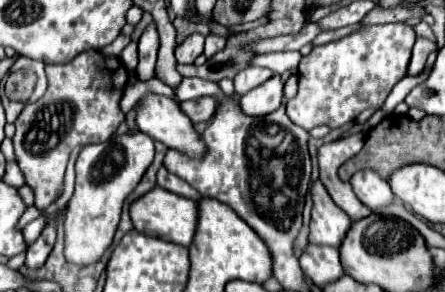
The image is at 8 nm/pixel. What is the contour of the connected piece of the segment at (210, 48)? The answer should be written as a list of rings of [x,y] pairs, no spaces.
[[[210,34],[206,37],[203,54],[209,59],[226,46],[227,39]]]

